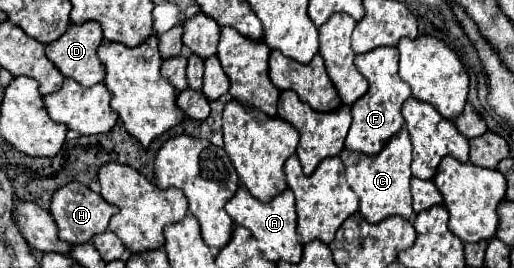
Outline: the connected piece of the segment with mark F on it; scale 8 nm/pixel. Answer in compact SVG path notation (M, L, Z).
M379 47L373 49L371 53L355 57L355 67L369 81L369 91L351 105L353 123L345 139L345 147L349 151L359 151L363 155L377 155L383 149L383 145L403 127L405 121L401 115L401 107L411 97L411 89L397 75L397 63L399 63L399 53L395 47Z

